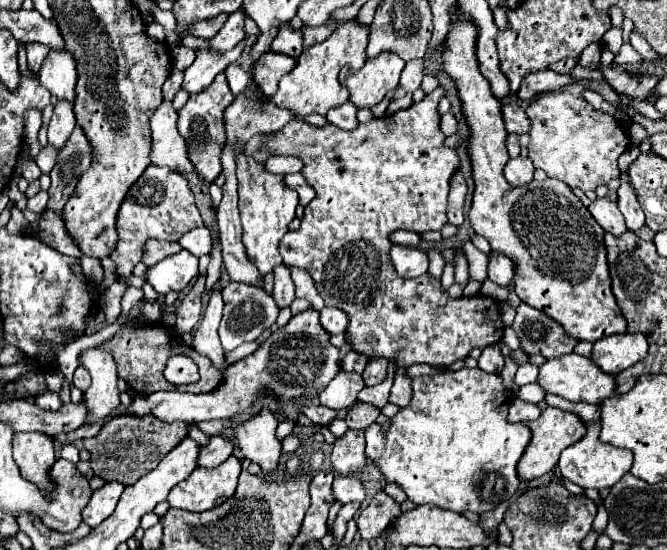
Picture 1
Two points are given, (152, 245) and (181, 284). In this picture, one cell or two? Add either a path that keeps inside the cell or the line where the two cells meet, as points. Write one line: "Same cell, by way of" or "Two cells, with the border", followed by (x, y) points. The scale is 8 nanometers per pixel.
Two cells, with the border (148, 267), (154, 266), (157, 262), (163, 260), (163, 258), (171, 256), (171, 254), (177, 254), (177, 252), (180, 252), (182, 249)

